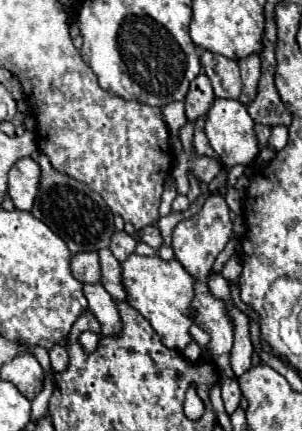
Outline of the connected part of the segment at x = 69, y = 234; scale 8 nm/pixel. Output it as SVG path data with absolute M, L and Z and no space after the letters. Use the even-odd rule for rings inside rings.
M35 151L33 159L41 167L41 185L39 185L39 195L35 199L31 215L43 221L47 227L51 227L67 243L73 255L109 247L111 235L115 233L115 225L113 225L113 213L103 201L103 197L91 191L85 183L75 181L69 175L55 171L47 155L43 155L41 151Z

